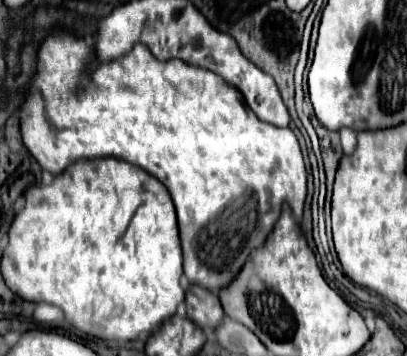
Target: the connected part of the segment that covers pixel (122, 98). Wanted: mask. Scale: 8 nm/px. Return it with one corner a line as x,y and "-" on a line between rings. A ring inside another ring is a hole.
54,27
38,49
36,75
28,85
28,95
20,107
22,141
44,171
58,175
66,165
78,159
116,157
142,167
166,185
178,215
184,275
190,283
210,291
226,287
242,269
246,257
264,245
282,203
294,207
294,217
302,219
306,167
296,135
288,127
260,121
236,87
204,67
190,67
180,59
156,61
150,49
140,43
122,59
98,61
92,41
-
242,195
254,199
254,211
226,211
226,207
234,207

